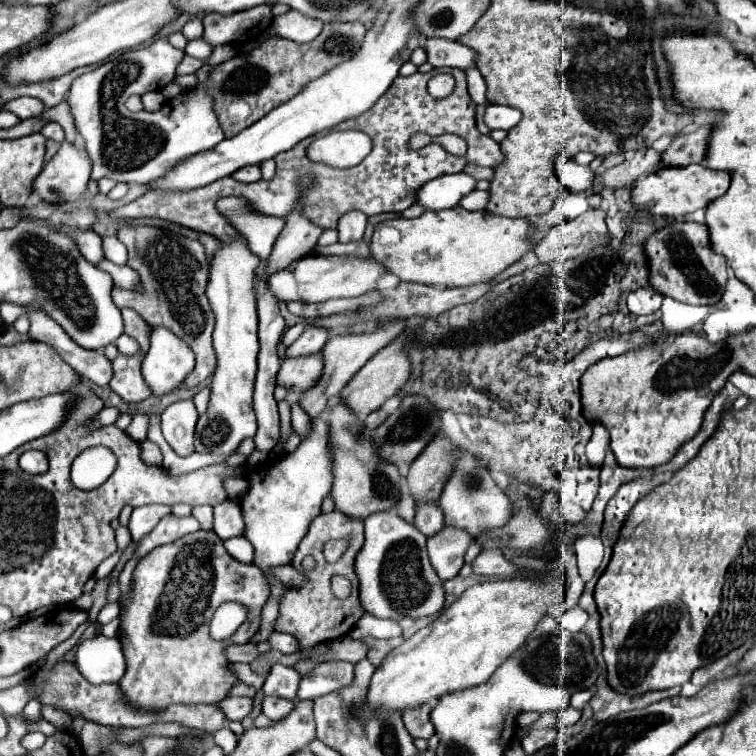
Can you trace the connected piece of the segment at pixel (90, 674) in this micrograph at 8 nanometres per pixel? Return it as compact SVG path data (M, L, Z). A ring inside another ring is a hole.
M94 635L76 647L74 665L92 685L118 683L126 673L126 659L118 637Z

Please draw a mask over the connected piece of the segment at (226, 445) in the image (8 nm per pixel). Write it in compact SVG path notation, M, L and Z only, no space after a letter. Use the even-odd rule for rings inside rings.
M240 235L230 243L222 243L220 249L214 253L210 265L210 279L206 285L206 297L210 307L216 315L214 327L214 351L216 351L216 371L212 377L212 395L204 415L200 415L196 425L196 451L198 453L234 453L234 449L246 438L253 438L257 430L256 415L252 409L252 391L254 391L254 377L256 377L256 355L258 355L258 313L256 313L256 295L254 295L254 279L256 267L260 265L260 257L256 257L250 249L246 239Z

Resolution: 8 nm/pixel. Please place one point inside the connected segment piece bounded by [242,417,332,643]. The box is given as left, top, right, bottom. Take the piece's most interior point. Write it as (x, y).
(282, 500)

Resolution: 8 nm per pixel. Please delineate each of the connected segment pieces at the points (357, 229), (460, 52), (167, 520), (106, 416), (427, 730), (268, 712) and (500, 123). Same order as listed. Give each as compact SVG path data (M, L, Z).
M350 211L338 221L338 235L340 243L350 243L350 241L360 241L366 229L366 215L360 211Z
M428 37L424 41L424 49L428 53L428 63L434 67L466 69L468 65L474 65L476 59L476 53L470 47L442 37Z
M166 515L136 547L136 559L140 561L142 557L146 557L152 549L172 543L188 533L198 531L200 525L198 521L190 515L190 517L176 517L176 515Z
M106 407L106 409L102 409L102 411L92 419L90 427L94 429L94 427L100 427L100 425L110 425L110 423L114 423L118 417L120 417L120 409L118 409L118 407Z
M424 703L424 705L412 707L406 713L402 713L404 725L412 737L430 739L434 735L434 725L430 723L430 709L432 707L428 703Z
M266 697L264 707L262 707L264 715L272 721L284 719L292 709L294 709L294 701L284 701L284 699L278 699L278 697Z
M488 105L484 113L484 121L490 129L512 129L522 119L520 109L510 105Z

